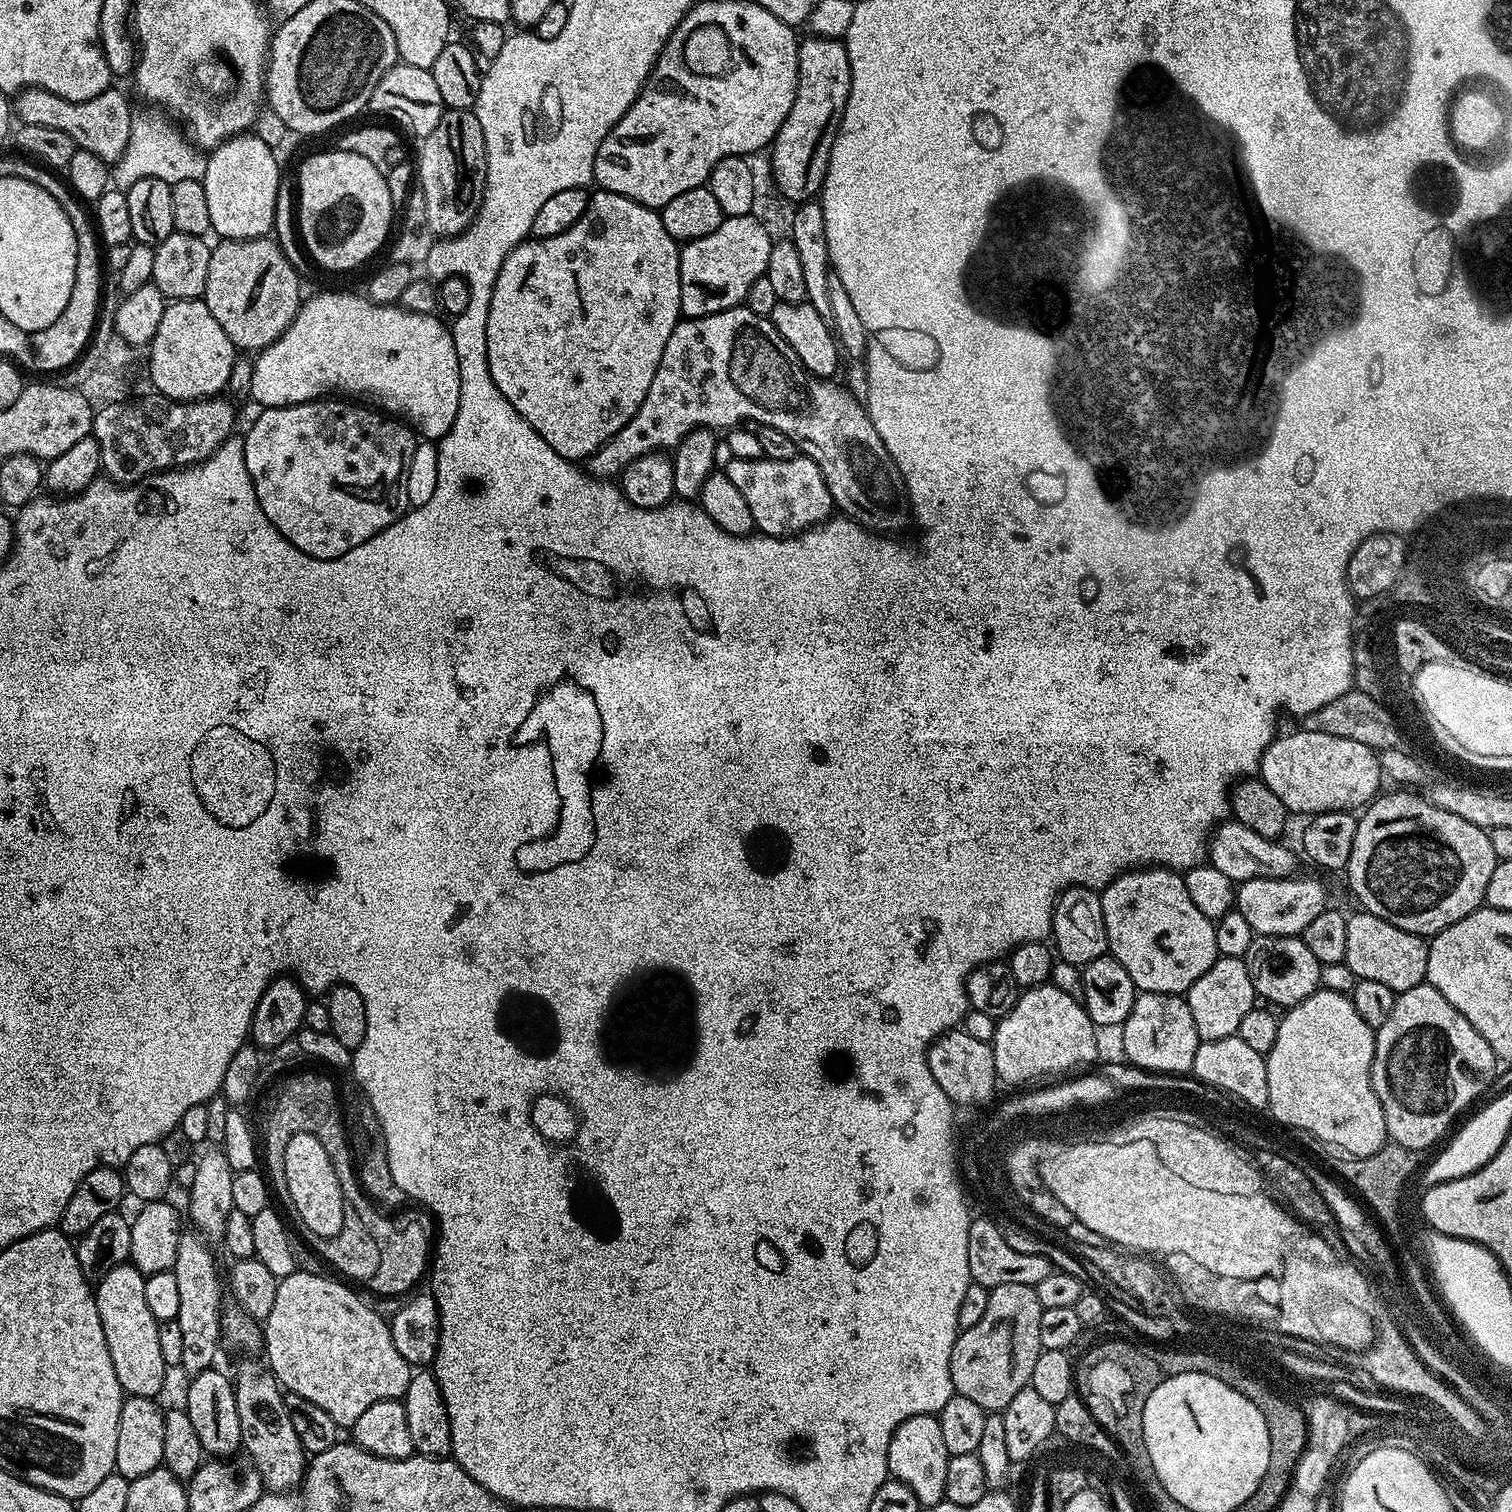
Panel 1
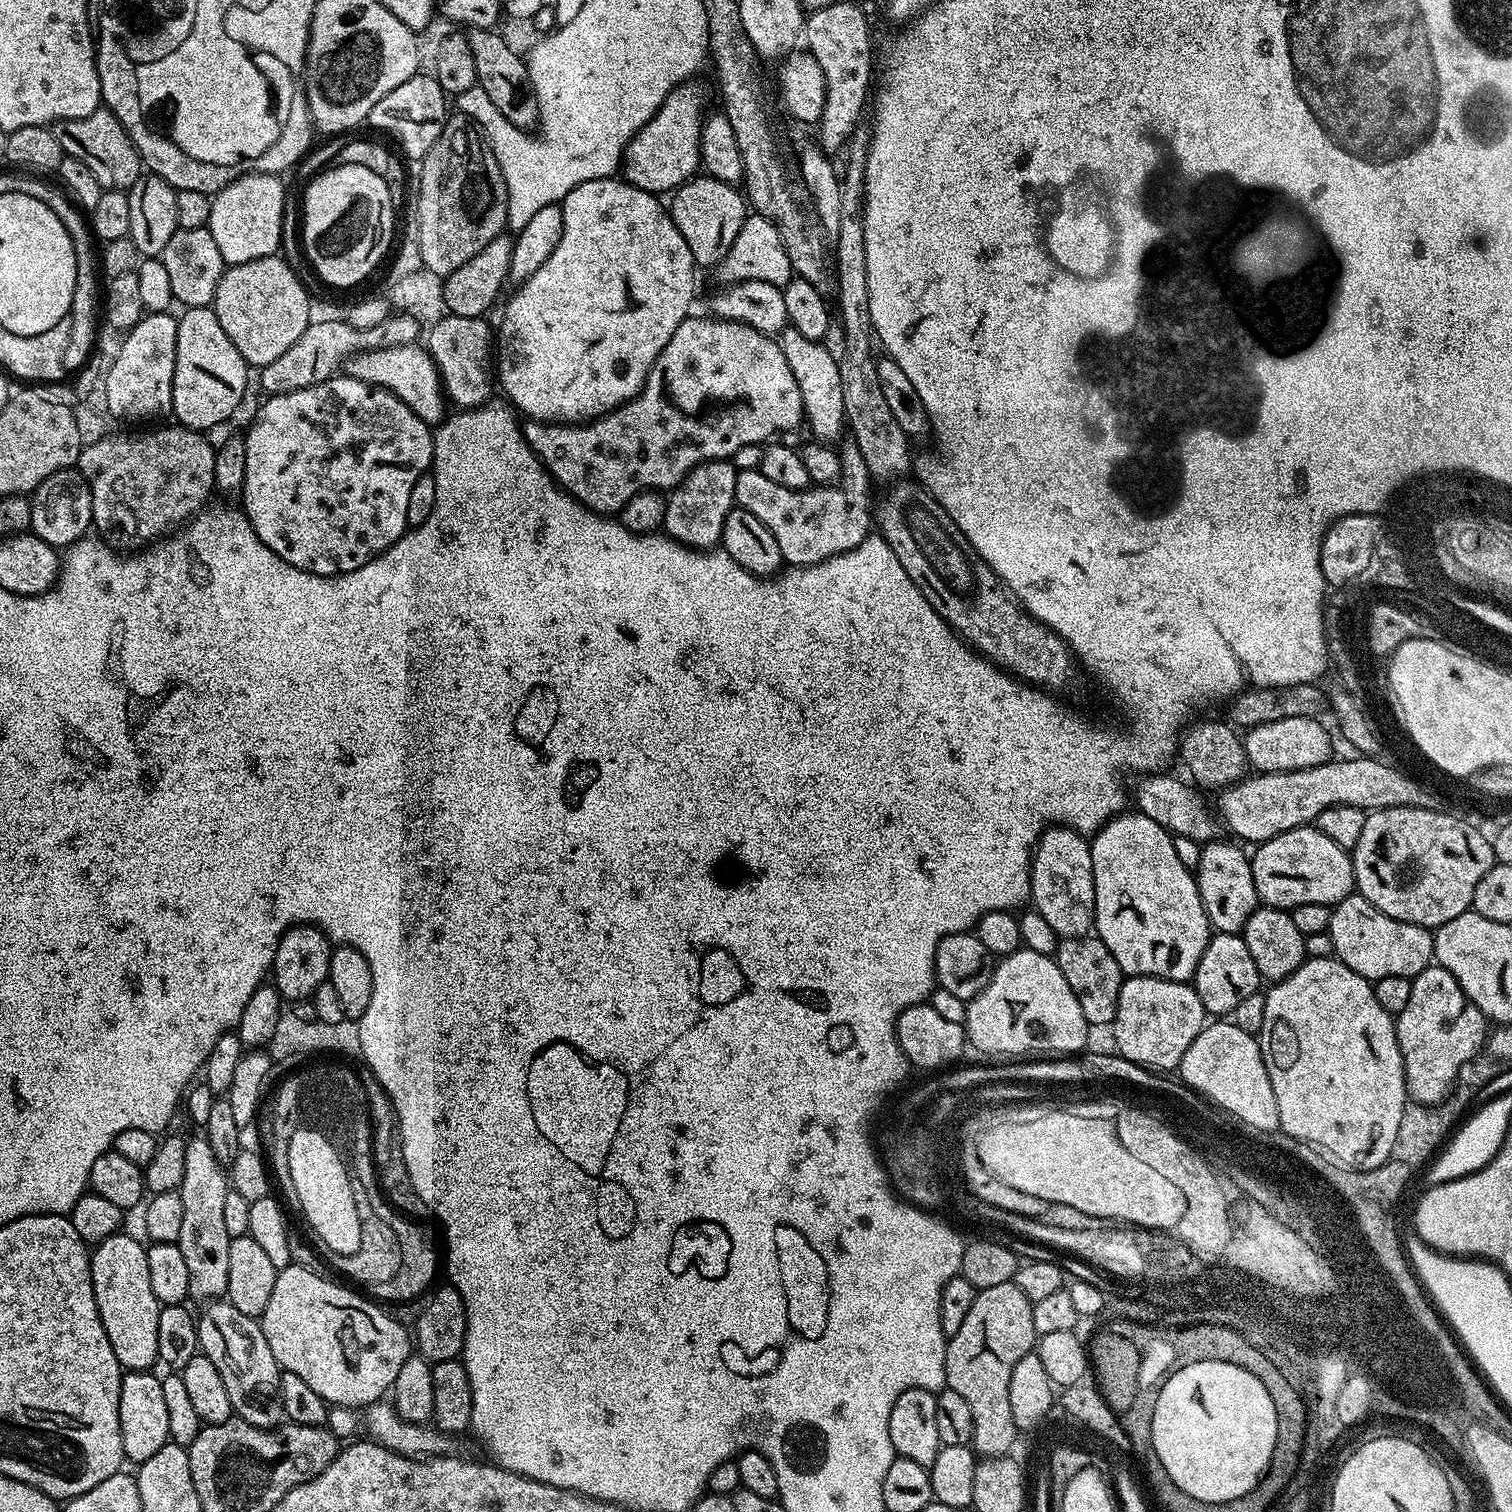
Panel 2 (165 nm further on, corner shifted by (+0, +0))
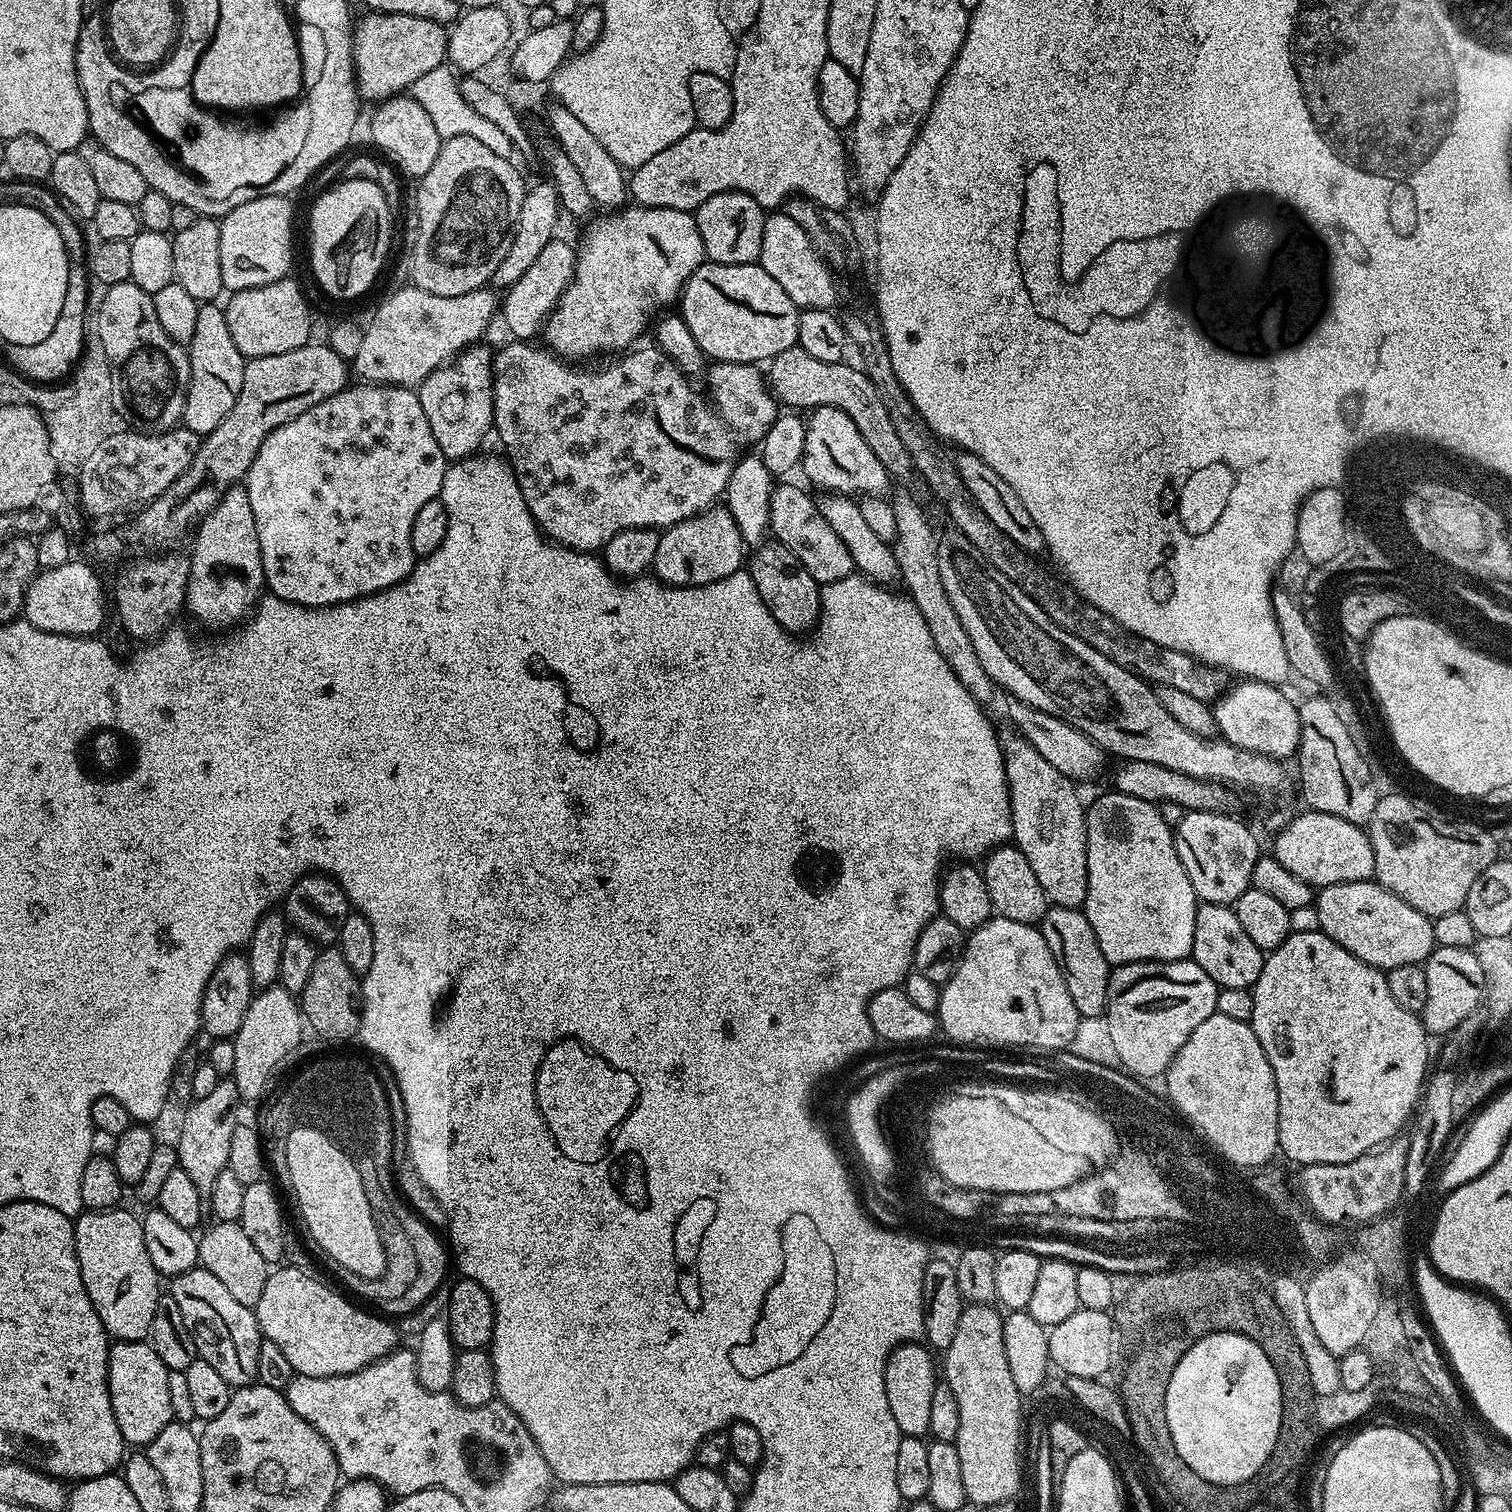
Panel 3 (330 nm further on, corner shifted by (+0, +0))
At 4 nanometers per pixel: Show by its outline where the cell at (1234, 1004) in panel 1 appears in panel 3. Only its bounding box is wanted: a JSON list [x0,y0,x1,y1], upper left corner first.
[1191,903,1266,989]

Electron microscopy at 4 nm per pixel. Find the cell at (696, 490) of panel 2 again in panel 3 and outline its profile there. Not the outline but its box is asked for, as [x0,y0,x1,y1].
[651,506,746,588]

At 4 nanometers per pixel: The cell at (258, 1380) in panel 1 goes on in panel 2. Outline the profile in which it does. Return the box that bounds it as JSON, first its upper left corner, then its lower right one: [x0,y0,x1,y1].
[196,1298,285,1428]

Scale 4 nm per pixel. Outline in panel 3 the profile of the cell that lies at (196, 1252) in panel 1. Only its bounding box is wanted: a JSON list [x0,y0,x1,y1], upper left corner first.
[174,1078,241,1194]

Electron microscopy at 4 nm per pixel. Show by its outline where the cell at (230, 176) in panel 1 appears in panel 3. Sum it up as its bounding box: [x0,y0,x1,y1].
[220,196,292,293]

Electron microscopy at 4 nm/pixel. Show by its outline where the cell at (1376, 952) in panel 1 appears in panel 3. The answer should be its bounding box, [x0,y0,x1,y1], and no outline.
[1314,879,1437,970]

